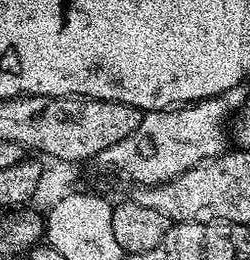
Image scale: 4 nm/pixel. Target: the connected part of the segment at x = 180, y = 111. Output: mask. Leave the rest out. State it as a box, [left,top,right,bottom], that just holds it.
[96,98,228,188]

